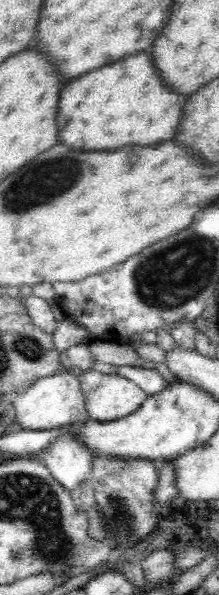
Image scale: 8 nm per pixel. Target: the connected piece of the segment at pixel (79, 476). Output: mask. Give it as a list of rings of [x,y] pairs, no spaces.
[[[64,433],[40,454],[52,477],[68,491],[90,480],[92,455],[86,445]]]

